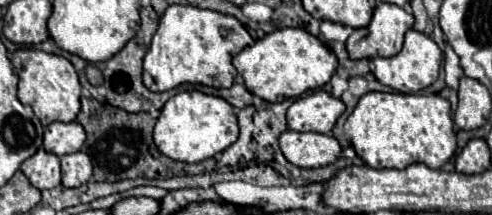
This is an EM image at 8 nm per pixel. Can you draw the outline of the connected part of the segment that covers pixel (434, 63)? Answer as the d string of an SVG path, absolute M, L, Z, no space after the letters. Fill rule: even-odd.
M411 28L411 30L407 30L403 50L397 56L373 58L373 74L381 84L385 84L397 92L419 92L437 80L439 68L441 68L441 58L443 58L441 48L423 32L417 32Z

